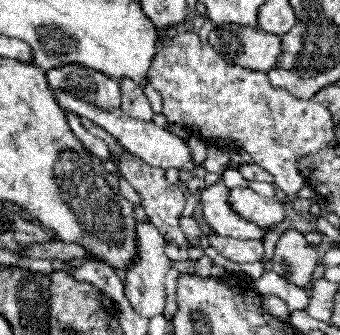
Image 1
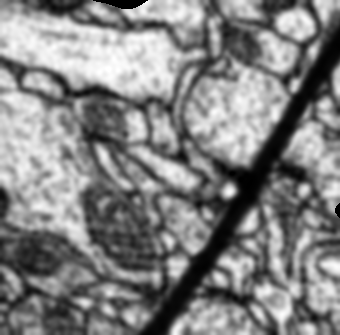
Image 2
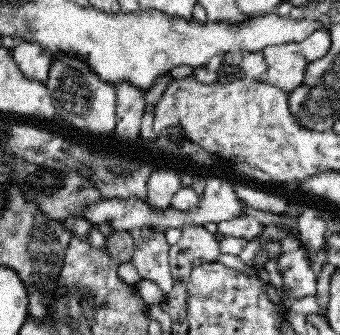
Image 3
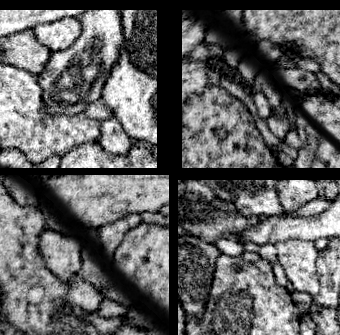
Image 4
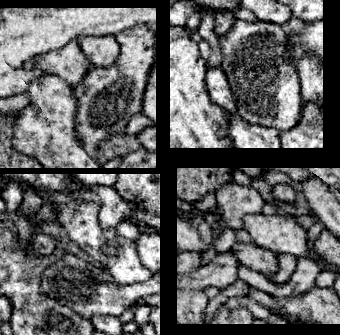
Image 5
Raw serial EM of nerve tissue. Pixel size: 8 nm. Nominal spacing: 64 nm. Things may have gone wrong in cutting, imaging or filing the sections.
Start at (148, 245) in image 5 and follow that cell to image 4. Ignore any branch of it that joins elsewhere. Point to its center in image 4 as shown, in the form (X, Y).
(295, 192)

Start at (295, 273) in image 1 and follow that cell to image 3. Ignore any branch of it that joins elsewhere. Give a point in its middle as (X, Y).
(313, 230)

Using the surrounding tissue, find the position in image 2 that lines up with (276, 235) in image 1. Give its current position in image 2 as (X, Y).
(264, 244)

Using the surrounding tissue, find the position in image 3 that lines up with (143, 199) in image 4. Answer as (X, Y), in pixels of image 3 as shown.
(191, 52)

